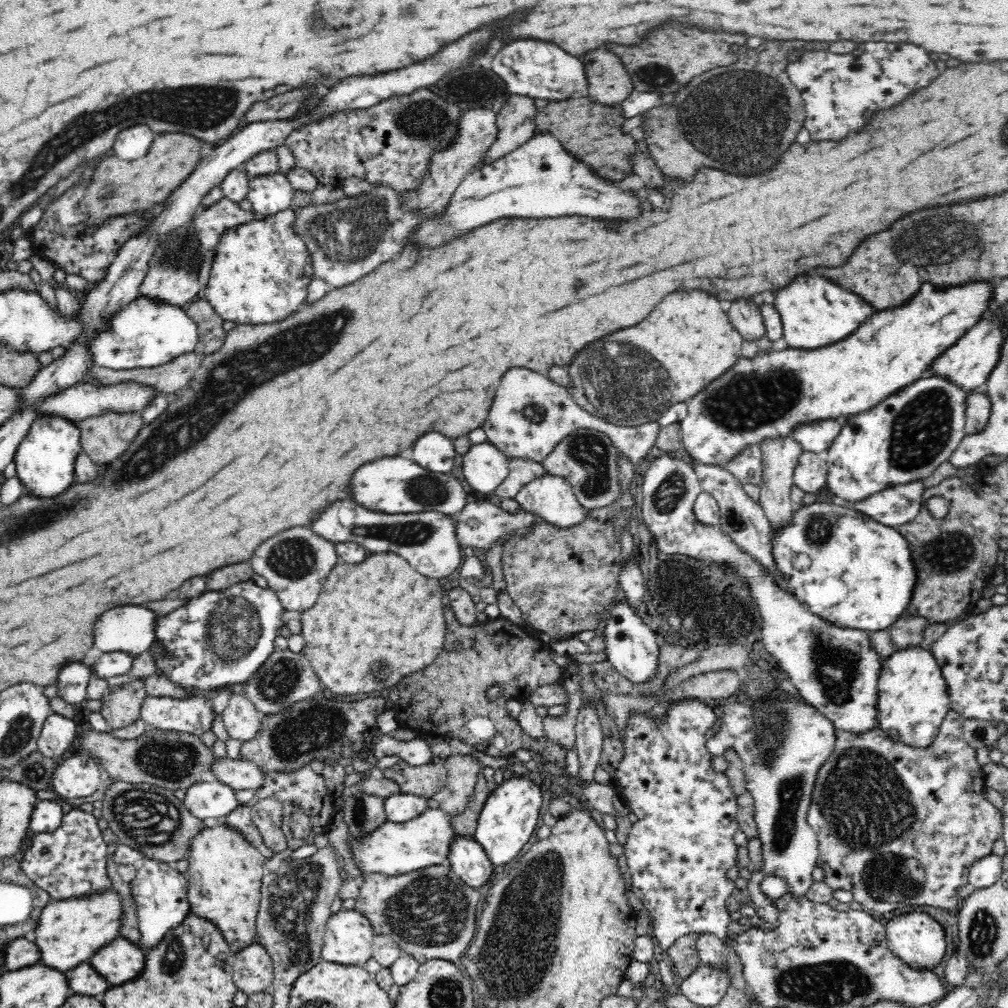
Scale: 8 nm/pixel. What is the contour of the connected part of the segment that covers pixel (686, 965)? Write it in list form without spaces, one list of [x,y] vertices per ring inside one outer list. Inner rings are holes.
[[[696,932],[696,934],[681,936],[666,950],[668,957],[674,964],[676,974],[683,979],[696,972],[696,968],[701,964],[696,950],[698,935],[702,935],[702,933]]]

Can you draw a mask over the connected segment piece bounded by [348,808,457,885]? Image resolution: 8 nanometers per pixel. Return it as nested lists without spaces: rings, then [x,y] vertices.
[[[441,808],[426,809],[420,816],[404,823],[386,822],[376,828],[370,836],[364,836],[360,840],[349,838],[348,844],[352,849],[352,860],[356,868],[360,870],[360,885],[364,878],[372,872],[379,872],[386,876],[400,876],[407,872],[420,870],[440,864],[448,864],[448,852],[450,843],[456,836],[454,826],[450,823],[454,814],[448,814]]]

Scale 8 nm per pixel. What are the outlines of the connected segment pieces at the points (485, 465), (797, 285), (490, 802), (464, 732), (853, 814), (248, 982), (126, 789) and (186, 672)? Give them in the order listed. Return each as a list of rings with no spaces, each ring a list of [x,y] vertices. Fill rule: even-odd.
[[[487,441],[473,444],[463,454],[462,472],[474,492],[484,497],[493,494],[508,477],[508,458]]]
[[[802,274],[775,294],[773,307],[780,313],[788,349],[815,350],[850,336],[877,310],[848,289],[814,274]]]
[[[511,778],[502,781],[481,808],[473,839],[481,844],[494,866],[506,866],[515,859],[536,832],[542,808],[540,787],[530,779]]]
[[[448,605],[444,607],[444,618],[446,634],[440,654],[432,664],[396,684],[399,698],[394,710],[398,713],[399,726],[466,741],[472,740],[472,737],[464,723],[476,715],[486,716],[496,730],[493,737],[483,745],[488,756],[510,756],[524,749],[538,753],[544,763],[552,762],[564,769],[568,750],[546,739],[546,736],[539,740],[528,736],[518,720],[511,718],[506,709],[507,699],[516,697],[523,700],[542,684],[554,684],[561,680],[565,669],[554,663],[548,646],[501,615],[476,625],[462,626],[452,606]],[[455,642],[459,649],[454,647]],[[496,684],[499,684],[501,693],[498,699],[492,701],[486,692]]]
[[[950,709],[937,732],[936,738],[927,747],[913,747],[904,744],[898,739],[890,737],[890,735],[880,727],[862,732],[862,734],[852,734],[851,732],[842,732],[836,729],[836,742],[834,742],[834,750],[828,756],[826,764],[818,770],[816,776],[816,784],[812,792],[812,800],[810,808],[806,814],[808,825],[814,830],[819,843],[819,858],[817,867],[821,868],[824,873],[824,882],[828,884],[834,891],[848,890],[853,894],[853,900],[860,903],[862,910],[874,910],[874,912],[892,912],[892,910],[900,910],[900,908],[908,908],[908,906],[936,906],[936,908],[944,908],[944,910],[952,910],[958,906],[956,900],[960,900],[958,896],[958,888],[962,884],[967,885],[968,873],[972,864],[978,862],[982,858],[992,854],[992,847],[996,840],[1002,838],[1004,834],[1004,823],[1002,823],[1002,813],[994,807],[988,799],[984,798],[986,786],[984,780],[984,771],[982,766],[976,759],[976,749],[972,748],[963,737],[963,724],[965,718],[955,710]]]
[[[254,942],[234,953],[232,978],[237,990],[248,995],[270,990],[273,963],[263,945]]]
[[[115,781],[107,788],[102,801],[102,818],[118,837],[119,844],[126,844],[140,851],[147,859],[174,863],[188,858],[190,843],[206,826],[196,818],[174,795],[174,791],[146,783],[132,784]]]
[[[252,579],[221,591],[206,590],[192,600],[188,598],[184,606],[156,620],[155,642],[161,642],[166,652],[165,655],[152,652],[158,673],[181,687],[194,687],[198,694],[208,690],[213,693],[219,686],[222,689],[232,684],[244,684],[273,653],[278,630],[285,624],[284,612],[277,594],[270,587],[256,585]]]

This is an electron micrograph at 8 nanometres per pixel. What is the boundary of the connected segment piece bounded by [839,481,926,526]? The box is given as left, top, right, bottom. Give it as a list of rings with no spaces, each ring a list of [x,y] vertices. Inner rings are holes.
[[[915,481],[874,493],[855,503],[839,503],[872,516],[872,520],[882,522],[886,526],[900,526],[914,520],[924,508],[922,497],[925,490],[922,481]]]

